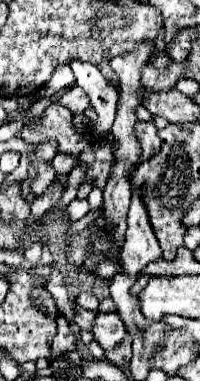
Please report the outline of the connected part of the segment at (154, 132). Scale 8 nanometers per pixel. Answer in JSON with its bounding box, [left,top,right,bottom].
[134,121,160,165]

